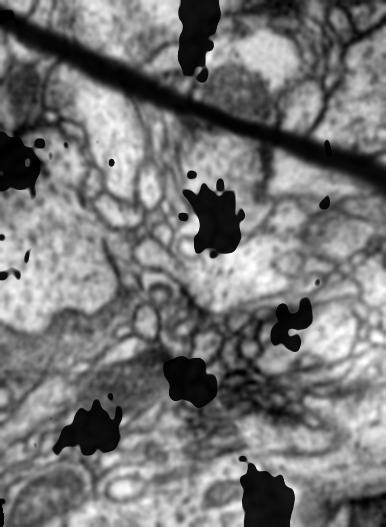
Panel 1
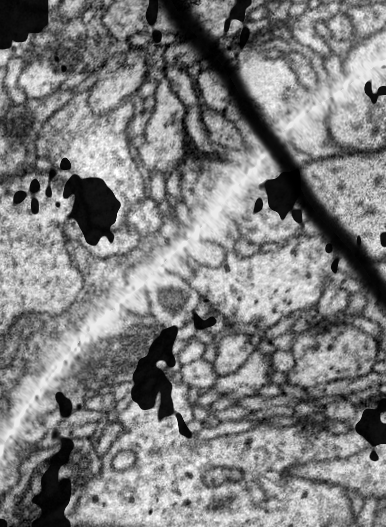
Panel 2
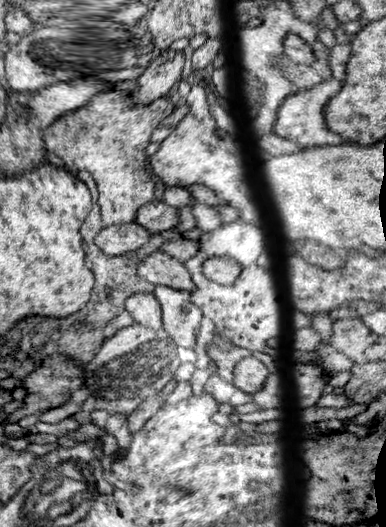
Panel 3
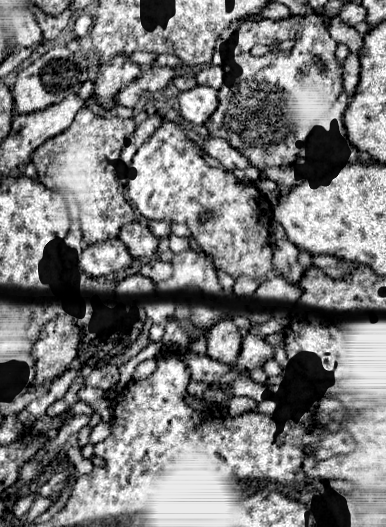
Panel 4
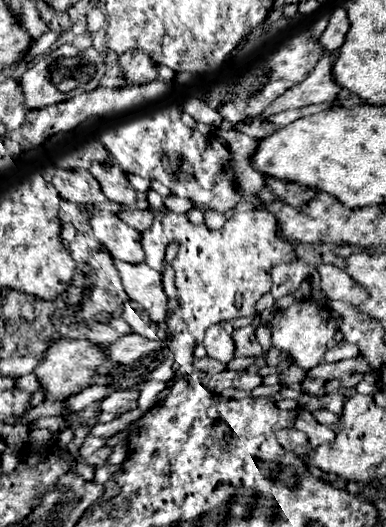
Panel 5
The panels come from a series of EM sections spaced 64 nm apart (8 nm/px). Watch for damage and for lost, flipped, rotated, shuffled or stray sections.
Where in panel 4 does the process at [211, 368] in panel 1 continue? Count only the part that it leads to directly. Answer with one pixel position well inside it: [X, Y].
[256, 350]

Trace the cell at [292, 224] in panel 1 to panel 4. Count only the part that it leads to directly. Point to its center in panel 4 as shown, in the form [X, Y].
[286, 256]

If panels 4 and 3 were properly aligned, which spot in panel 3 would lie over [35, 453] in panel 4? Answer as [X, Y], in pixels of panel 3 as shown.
[53, 458]

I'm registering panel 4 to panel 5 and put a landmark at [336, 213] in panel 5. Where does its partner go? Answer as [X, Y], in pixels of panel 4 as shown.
[364, 281]

